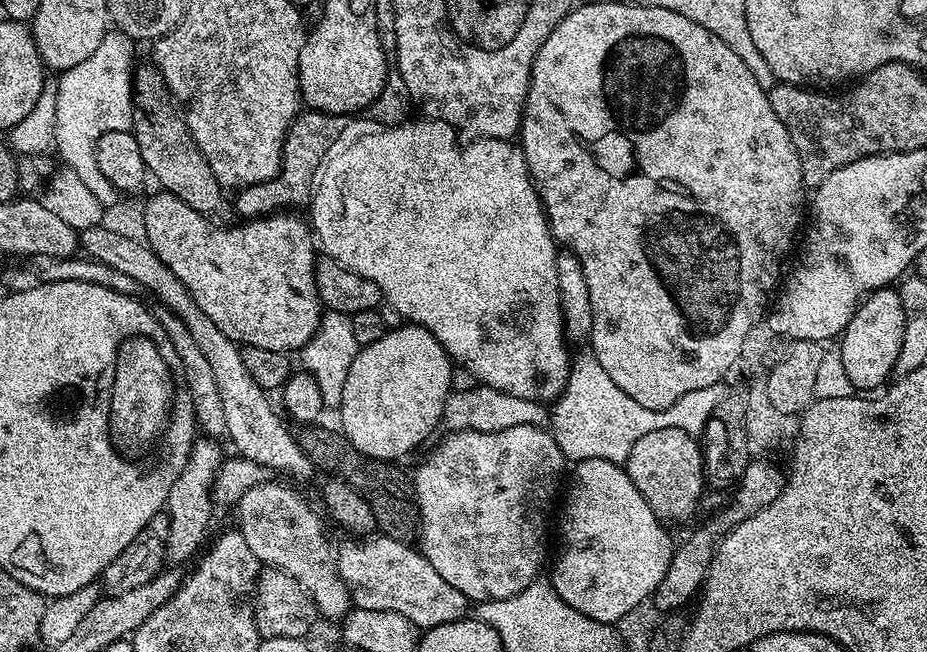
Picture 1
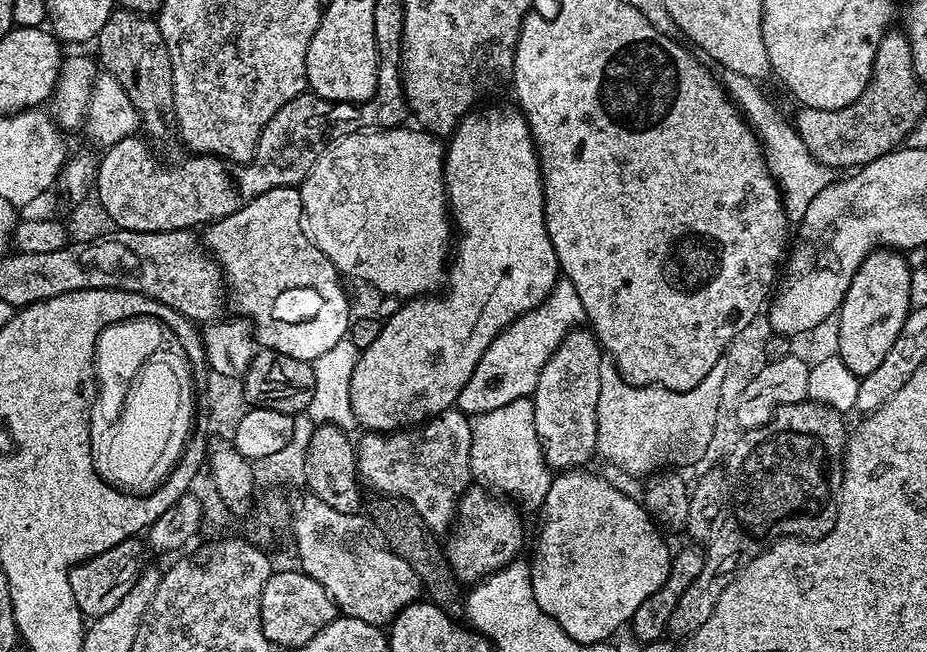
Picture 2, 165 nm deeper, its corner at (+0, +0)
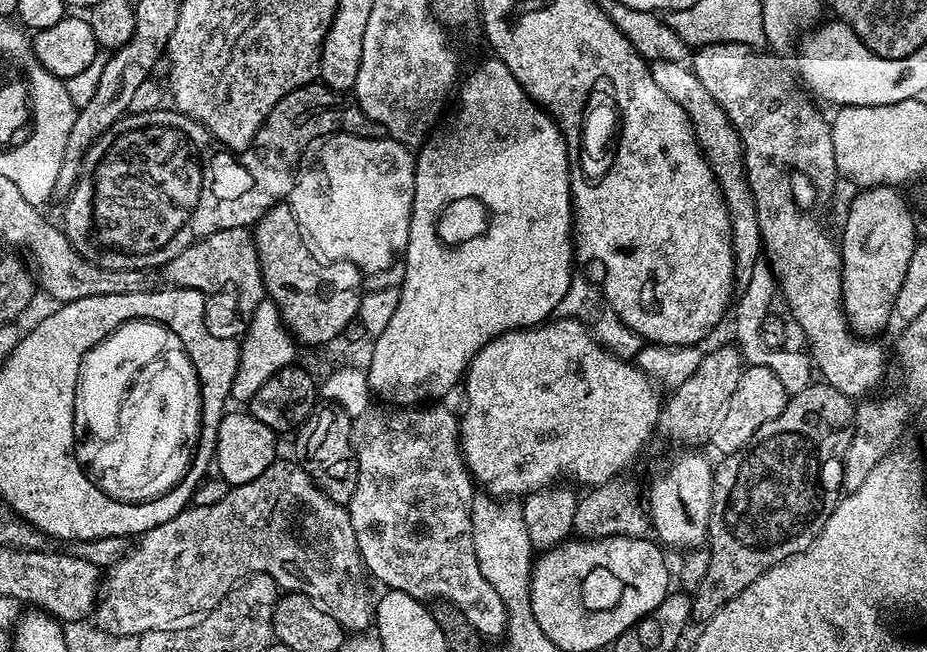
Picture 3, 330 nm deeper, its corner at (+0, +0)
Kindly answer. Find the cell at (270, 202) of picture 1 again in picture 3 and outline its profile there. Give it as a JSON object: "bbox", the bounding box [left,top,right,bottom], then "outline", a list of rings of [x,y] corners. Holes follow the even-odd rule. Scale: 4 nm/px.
{"bbox":[62,82,387,270],"outline":[[[313,82],[304,87],[299,87],[298,90],[291,91],[290,94],[286,94],[277,102],[274,110],[270,110],[269,116],[272,117],[272,120],[269,120],[267,117],[264,119],[264,124],[261,126],[264,132],[261,132],[259,129],[252,143],[243,149],[239,155],[233,154],[228,150],[219,150],[220,152],[216,152],[212,156],[214,141],[211,134],[196,120],[191,120],[189,116],[185,116],[183,112],[175,110],[167,112],[167,107],[161,106],[154,112],[124,116],[122,124],[128,127],[128,129],[121,136],[113,138],[112,145],[105,150],[104,157],[101,158],[100,165],[96,168],[96,177],[92,180],[92,221],[89,222],[88,229],[80,228],[80,208],[76,204],[70,205],[68,208],[69,216],[65,218],[64,224],[62,223],[62,228],[68,237],[68,241],[73,246],[76,246],[79,245],[79,240],[84,240],[84,248],[82,247],[83,255],[87,256],[92,263],[98,264],[102,268],[108,268],[109,270],[160,270],[163,269],[165,264],[168,264],[174,258],[178,258],[178,254],[182,254],[182,250],[186,250],[186,246],[190,246],[196,239],[203,239],[210,234],[214,234],[218,228],[248,228],[255,225],[256,221],[261,220],[272,207],[278,203],[287,201],[288,196],[292,192],[292,187],[296,184],[298,169],[302,164],[300,155],[303,154],[304,150],[312,142],[314,144],[328,135],[339,132],[352,134],[360,131],[362,136],[372,139],[383,139],[387,135],[382,125],[374,123],[369,119],[363,121],[363,113],[355,109],[353,105],[350,105],[351,107],[342,106],[336,104],[336,100],[338,100],[337,93],[325,87],[322,82]]]}

